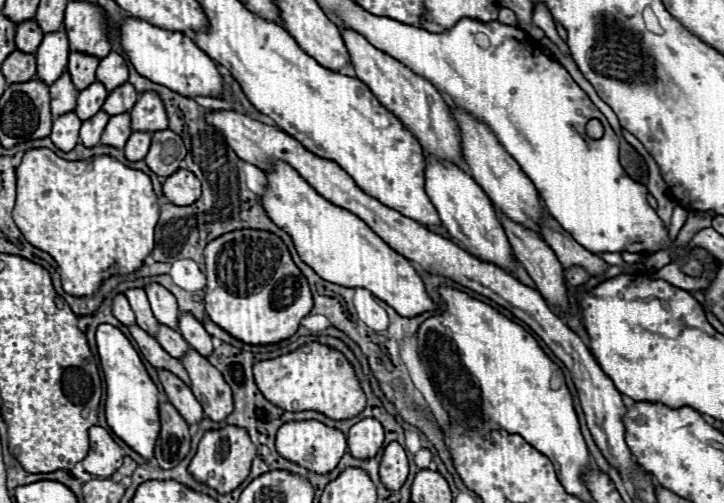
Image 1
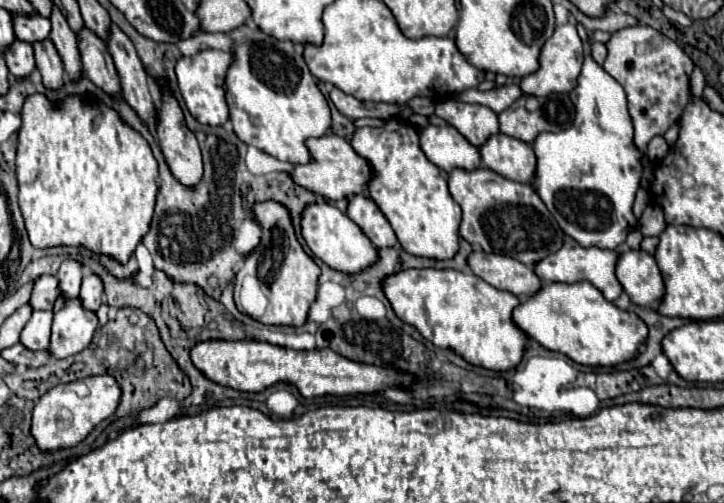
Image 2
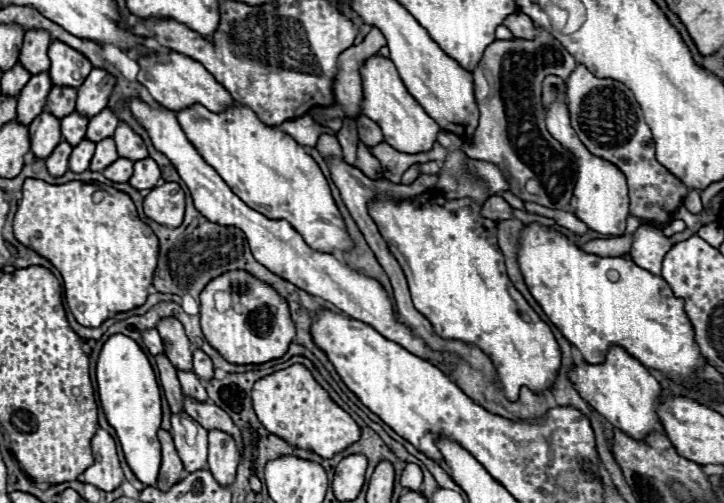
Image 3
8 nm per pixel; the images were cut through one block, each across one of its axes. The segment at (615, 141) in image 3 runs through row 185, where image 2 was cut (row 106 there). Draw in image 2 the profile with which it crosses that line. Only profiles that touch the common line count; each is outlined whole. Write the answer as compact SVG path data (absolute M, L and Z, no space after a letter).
M642 24L614 32L606 42L606 48L608 56L602 68L624 88L628 96L628 112L634 122L634 144L640 152L646 152L648 142L676 124L688 104L694 62L676 42Z

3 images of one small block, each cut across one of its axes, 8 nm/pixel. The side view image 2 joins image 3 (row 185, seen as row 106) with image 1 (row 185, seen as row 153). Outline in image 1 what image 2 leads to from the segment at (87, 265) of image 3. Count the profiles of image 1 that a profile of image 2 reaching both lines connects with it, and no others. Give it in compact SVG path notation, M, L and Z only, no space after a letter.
M48 148L28 150L16 168L18 198L14 206L14 222L24 238L48 252L62 268L62 288L70 296L92 298L100 284L116 274L132 274L154 248L154 228L158 222L158 204L150 178L132 170L110 156L96 156L84 162L68 162Z

